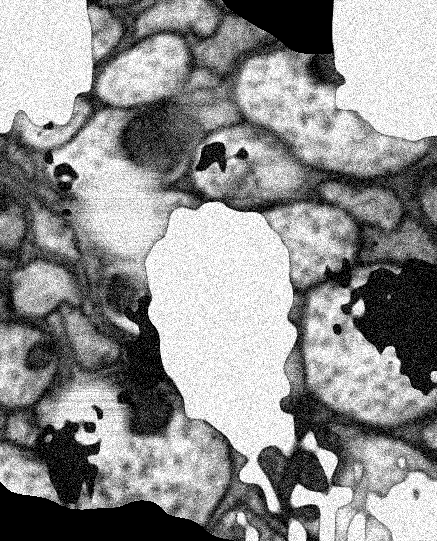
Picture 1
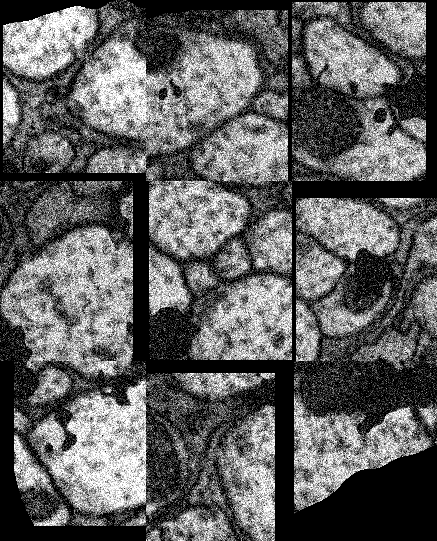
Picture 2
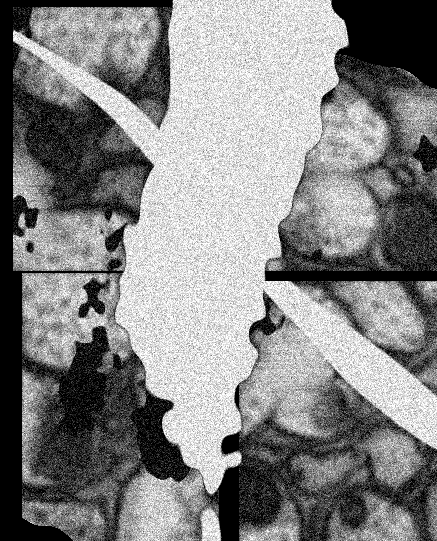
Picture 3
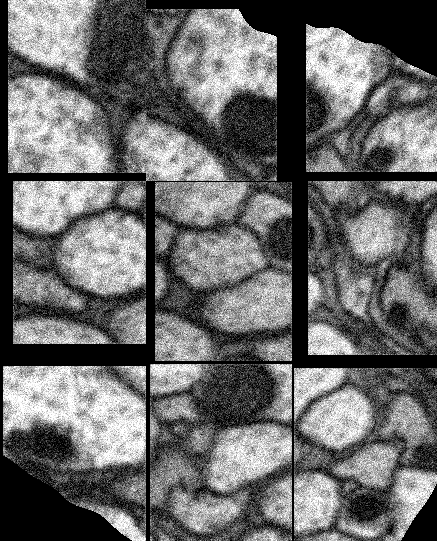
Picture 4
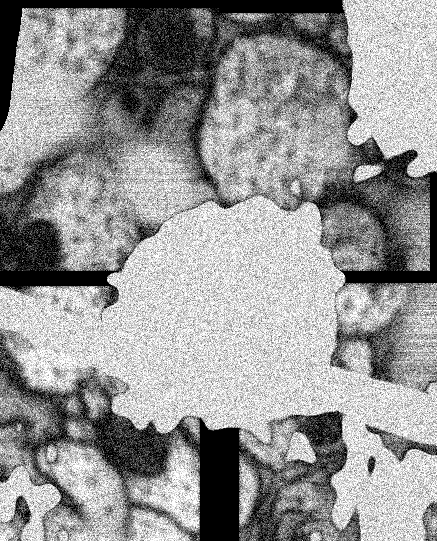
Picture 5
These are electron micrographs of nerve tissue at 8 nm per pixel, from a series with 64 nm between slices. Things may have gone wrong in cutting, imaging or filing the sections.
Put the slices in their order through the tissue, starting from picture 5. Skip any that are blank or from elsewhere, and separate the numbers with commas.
5, 2, 4, 3, 1

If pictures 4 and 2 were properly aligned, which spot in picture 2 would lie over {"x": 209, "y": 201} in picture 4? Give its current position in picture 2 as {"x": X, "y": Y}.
{"x": 274, "y": 301}

